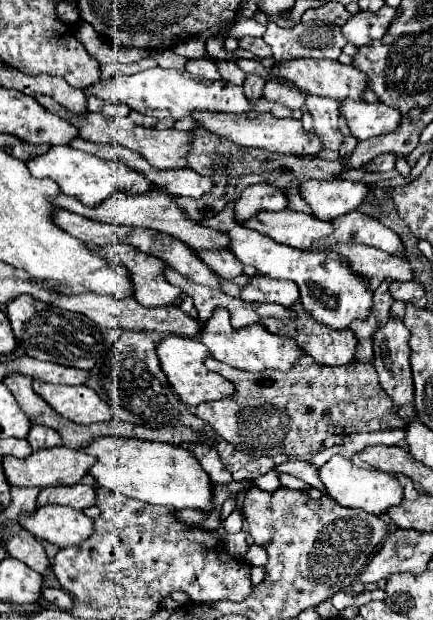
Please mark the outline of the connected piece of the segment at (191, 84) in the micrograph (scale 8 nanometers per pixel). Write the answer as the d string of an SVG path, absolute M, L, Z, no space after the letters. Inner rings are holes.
M149 68L131 76L125 74L115 74L109 80L99 80L93 86L83 88L85 96L95 96L101 100L109 100L109 102L119 102L119 104L127 104L131 110L137 110L145 116L153 116L153 118L181 118L181 116L189 116L191 110L213 110L213 112L268 112L277 118L292 117L292 110L286 106L277 105L277 103L269 102L269 100L261 100L257 102L257 106L249 106L249 100L243 94L243 86L233 86L231 82L199 82L195 78L191 78L189 72L181 72L181 70L165 70L165 68Z

